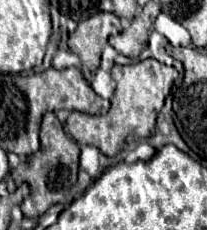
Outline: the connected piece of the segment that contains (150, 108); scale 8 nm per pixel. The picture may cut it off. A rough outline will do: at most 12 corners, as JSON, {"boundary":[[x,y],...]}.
{"boundary":[[155,59],[115,65],[111,109],[73,111],[79,145],[107,157],[125,137],[155,133],[157,113],[179,73]]}

